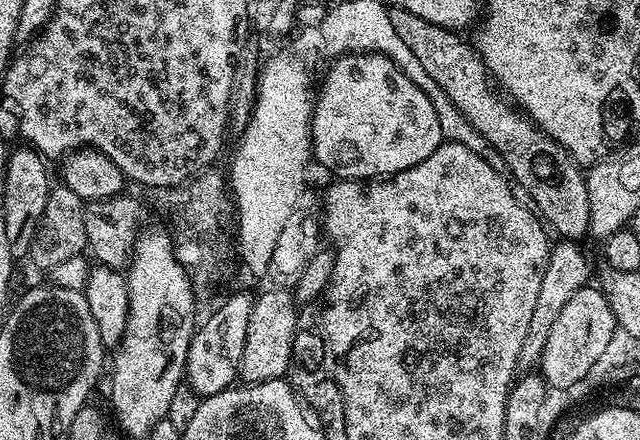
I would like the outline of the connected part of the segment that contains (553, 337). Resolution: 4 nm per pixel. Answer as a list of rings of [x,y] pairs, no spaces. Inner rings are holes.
[[[588,284],[561,308],[557,320],[553,320],[553,329],[549,332],[549,340],[545,340],[545,352],[541,363],[541,373],[550,386],[569,390],[571,384],[589,372],[593,364],[600,359],[605,348],[609,347],[616,337],[615,317],[607,303],[607,296],[602,289]]]

